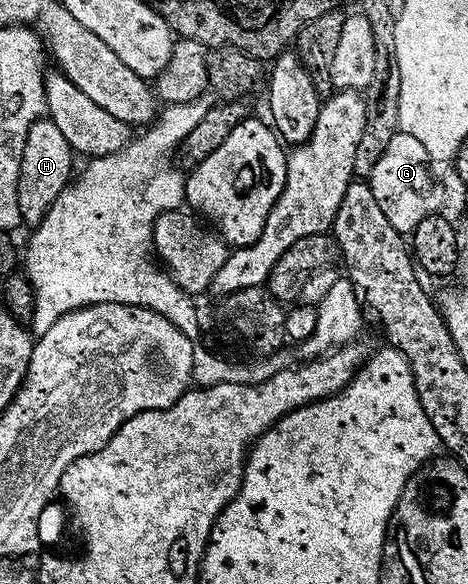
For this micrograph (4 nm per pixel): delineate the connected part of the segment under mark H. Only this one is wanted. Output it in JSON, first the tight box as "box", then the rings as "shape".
{"box":[17,118,73,226],"shape":[[[49,118],[34,121],[29,126],[29,134],[25,138],[25,150],[21,154],[19,173],[17,174],[17,206],[19,219],[25,225],[34,226],[42,222],[45,214],[53,206],[53,202],[73,179],[71,172],[73,153],[69,142],[65,142],[65,134],[57,130],[57,126]]]}

